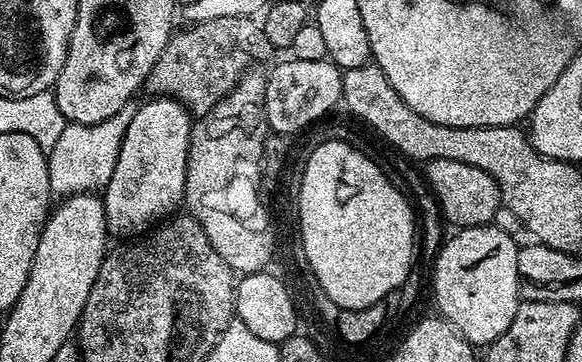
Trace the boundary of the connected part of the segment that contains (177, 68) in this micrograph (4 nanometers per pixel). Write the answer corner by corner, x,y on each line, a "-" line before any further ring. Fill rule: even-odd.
249,16
213,18
192,25
172,35
148,74
145,88
156,97
178,100
188,112
201,117
235,89
243,73
254,65
251,63
269,52
269,45
263,39
260,25

